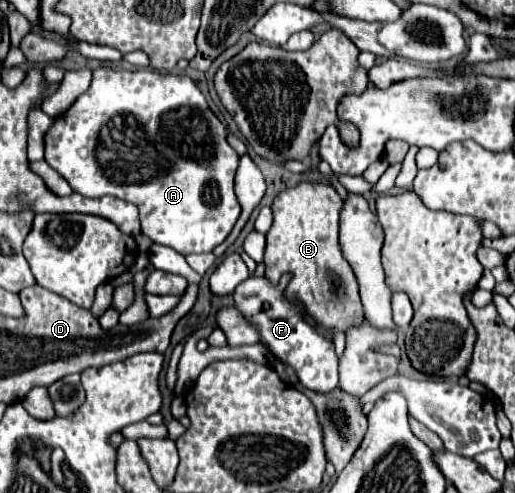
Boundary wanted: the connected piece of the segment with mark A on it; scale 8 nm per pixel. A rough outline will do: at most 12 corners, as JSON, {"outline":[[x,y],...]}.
{"outline":[[94,69],[46,155],[210,253],[240,155],[186,75]]}

